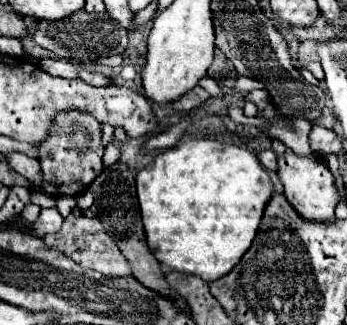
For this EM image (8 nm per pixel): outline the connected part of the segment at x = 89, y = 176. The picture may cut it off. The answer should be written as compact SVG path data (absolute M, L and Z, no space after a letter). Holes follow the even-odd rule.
M78 110L62 111L52 121L52 127L46 135L46 139L39 145L40 163L42 163L42 189L48 193L52 199L60 197L78 197L80 193L86 191L86 187L96 179L98 171L102 171L102 155L104 155L104 145L102 145L102 129L100 123L94 119L94 115L82 113ZM79 122L86 126L87 131L92 135L92 151L84 155L76 155L66 147L68 143L68 131L72 124Z

